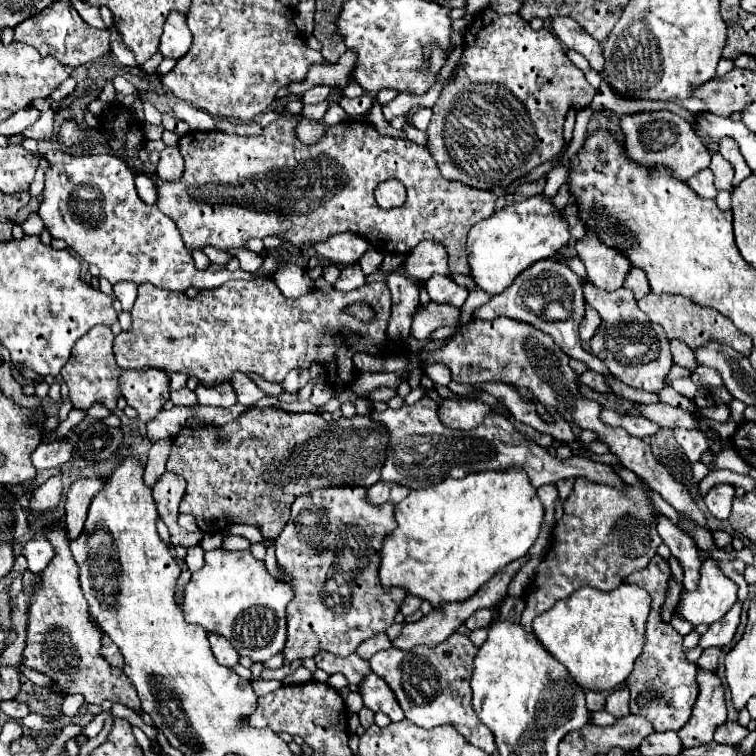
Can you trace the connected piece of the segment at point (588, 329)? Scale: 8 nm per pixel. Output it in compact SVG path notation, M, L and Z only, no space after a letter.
M588 307L586 315L584 315L584 321L580 323L580 341L590 341L594 337L594 333L596 333L598 325L600 325L598 313Z

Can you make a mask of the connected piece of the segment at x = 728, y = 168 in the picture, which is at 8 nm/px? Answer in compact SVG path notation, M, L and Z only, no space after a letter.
M716 153L716 155L712 155L712 163L710 163L710 169L712 169L712 173L714 173L714 177L716 177L716 189L726 189L726 191L732 191L734 187L732 187L732 177L734 177L734 169L732 169L732 165L720 155L720 153Z

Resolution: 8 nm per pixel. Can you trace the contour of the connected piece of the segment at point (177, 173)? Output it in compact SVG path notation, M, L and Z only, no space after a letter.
M166 147L160 153L160 161L156 165L156 175L162 181L176 181L184 173L184 161L178 147Z

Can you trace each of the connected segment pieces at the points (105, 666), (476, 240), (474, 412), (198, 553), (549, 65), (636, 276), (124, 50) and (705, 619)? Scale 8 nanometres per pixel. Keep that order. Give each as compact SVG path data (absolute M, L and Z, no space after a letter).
M46 521L44 529L50 531L50 533L46 533L46 539L52 543L56 555L52 557L48 567L38 573L40 581L32 587L30 611L28 611L28 639L26 639L26 649L24 649L24 655L22 655L22 663L28 669L34 669L38 673L48 675L52 679L52 683L54 683L52 685L52 693L56 693L56 695L64 697L64 695L80 693L84 697L84 703L88 703L88 705L102 705L104 701L112 701L112 703L122 703L124 707L130 707L136 713L142 713L140 699L136 695L136 689L132 687L132 681L124 675L122 669L114 669L100 655L102 633L90 621L88 603L86 603L86 599L82 595L80 581L78 581L78 567L76 567L76 561L72 559L72 553L70 553L70 547L68 547L68 539L66 539L64 529L60 527L60 521Z
M536 195L518 205L508 205L500 213L490 215L470 229L466 243L470 277L474 279L476 287L494 297L508 289L512 281L534 261L556 255L568 243L568 239L568 223L562 219L562 213L552 205L550 199Z
M444 399L444 405L440 407L438 415L440 415L440 421L446 427L452 427L452 429L474 429L474 427L478 427L484 421L484 417L490 411L492 409L488 405L484 405L482 401Z
M198 545L196 547L190 547L188 553L186 553L186 557L184 557L184 561L186 561L188 571L194 573L194 571L202 569L202 565L204 565L204 551Z
M486 11L486 13L480 13L472 27L466 31L466 49L464 49L464 55L460 59L460 63L464 65L458 75L446 85L446 89L442 91L440 99L436 101L436 105L432 107L434 115L432 115L432 121L430 121L430 127L428 127L428 137L430 137L430 143L428 143L428 151L432 153L432 157L436 159L438 167L440 167L440 173L450 179L450 181L460 181L464 185L470 185L470 187L476 187L476 189L482 189L482 191L494 191L494 189L502 189L502 187L508 187L510 183L514 183L516 179L524 177L526 173L530 173L534 167L538 167L540 163L546 163L550 161L552 157L556 157L556 153L560 153L562 145L564 145L564 137L562 137L562 125L564 125L564 119L566 119L566 113L576 107L576 111L582 111L586 109L590 103L592 103L592 97L596 93L596 89L586 81L584 73L566 57L564 53L564 47L560 41L556 41L556 37L548 31L548 29L540 29L540 31L534 31L530 29L530 25L518 15L518 13L510 13L510 15L498 15L494 11Z
M630 269L630 273L624 279L624 287L632 289L632 293L634 293L636 299L642 299L646 293L650 293L648 279L646 279L644 271L640 271L640 269Z
M110 27L108 31L110 31L110 51L112 51L112 55L114 55L122 65L126 65L126 67L138 67L138 63L134 61L132 51L126 47L124 39L120 39L118 31L116 31L114 27Z
M714 559L704 561L696 591L684 591L674 613L690 625L710 625L720 621L736 601L738 587L720 571Z

